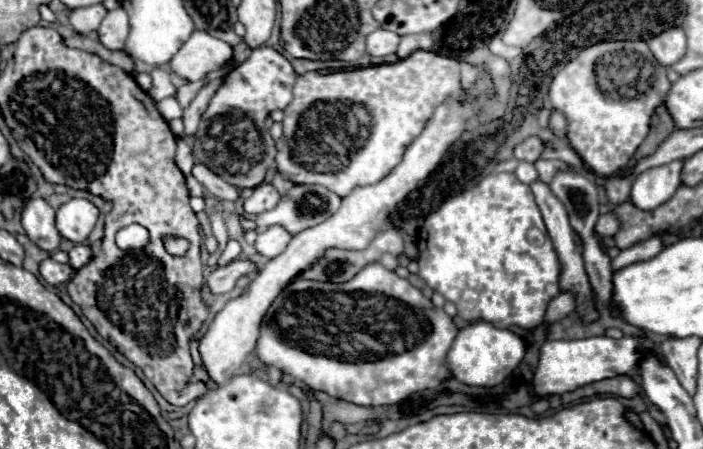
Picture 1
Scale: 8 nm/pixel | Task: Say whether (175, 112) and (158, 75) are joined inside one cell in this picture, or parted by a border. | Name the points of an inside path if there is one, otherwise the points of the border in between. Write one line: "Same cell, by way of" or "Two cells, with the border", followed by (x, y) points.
Two cells, with the border (157, 103), (160, 102), (160, 100), (164, 100), (164, 98), (169, 98), (170, 96), (177, 95)

